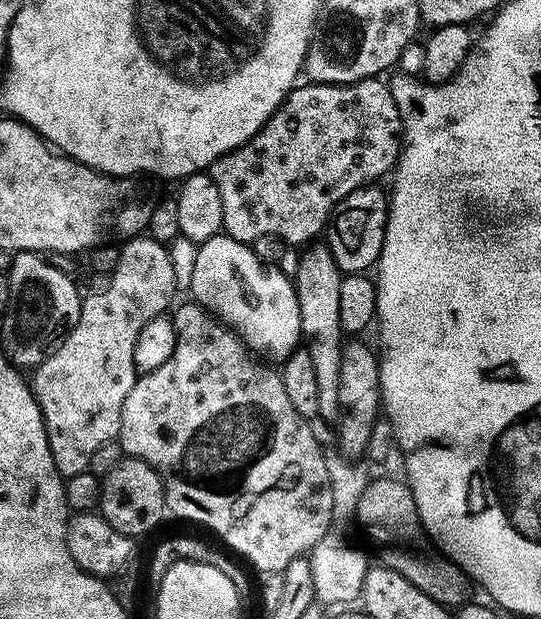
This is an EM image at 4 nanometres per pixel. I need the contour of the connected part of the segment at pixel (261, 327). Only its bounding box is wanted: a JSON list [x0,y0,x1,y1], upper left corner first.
[188,233,302,361]

